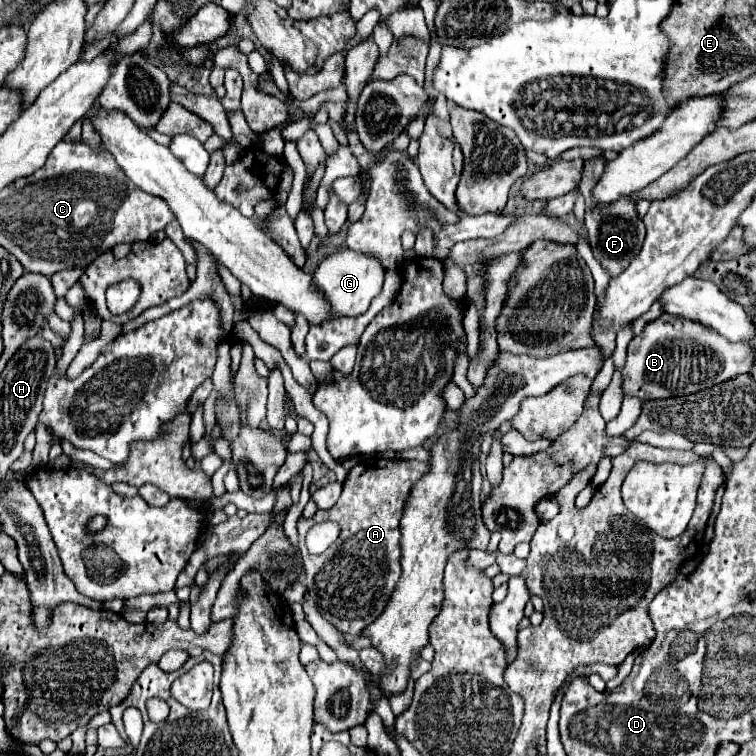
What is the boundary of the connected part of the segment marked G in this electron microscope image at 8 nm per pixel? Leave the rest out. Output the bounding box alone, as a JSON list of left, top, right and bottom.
[312,250,384,318]

